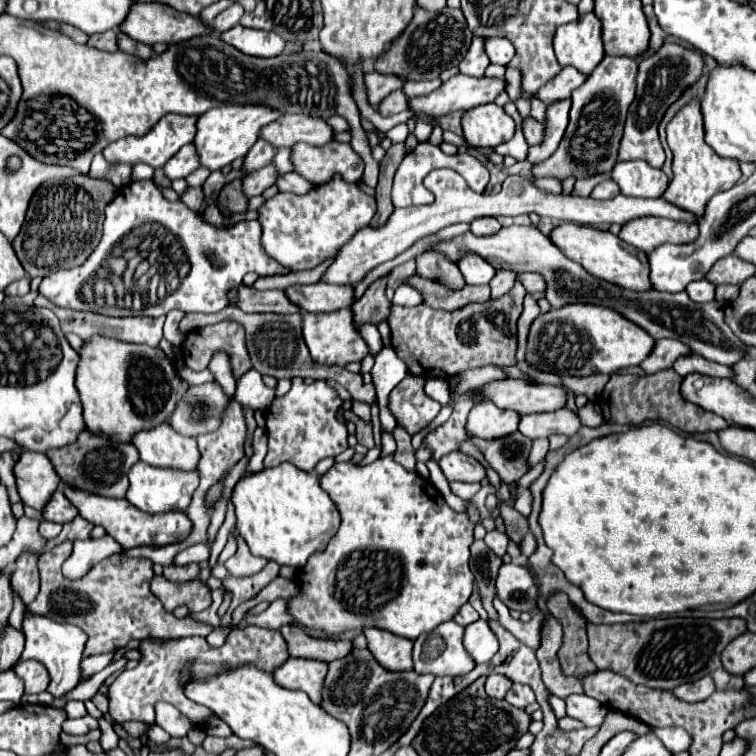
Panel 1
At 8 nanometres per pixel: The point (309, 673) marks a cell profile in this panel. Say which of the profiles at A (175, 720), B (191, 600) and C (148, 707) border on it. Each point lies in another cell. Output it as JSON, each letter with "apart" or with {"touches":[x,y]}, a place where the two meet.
{"A":"apart","B":"apart","C":{"touches":[279,665]}}

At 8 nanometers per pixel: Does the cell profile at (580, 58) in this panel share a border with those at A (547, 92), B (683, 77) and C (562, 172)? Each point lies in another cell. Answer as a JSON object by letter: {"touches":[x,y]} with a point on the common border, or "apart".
{"A":{"touches":[576,70]},"B":"apart","C":{"touches":[597,65]}}

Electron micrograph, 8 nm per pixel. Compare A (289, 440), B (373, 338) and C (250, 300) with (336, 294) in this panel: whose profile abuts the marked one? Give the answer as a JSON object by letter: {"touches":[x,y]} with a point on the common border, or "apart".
{"A":"apart","B":"apart","C":{"touches":[292,302]}}

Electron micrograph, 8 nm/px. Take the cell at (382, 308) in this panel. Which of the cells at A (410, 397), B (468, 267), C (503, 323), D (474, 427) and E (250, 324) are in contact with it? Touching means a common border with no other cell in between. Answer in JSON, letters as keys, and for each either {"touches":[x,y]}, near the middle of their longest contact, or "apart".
{"A":"apart","B":"apart","C":{"touches":[389,315]},"D":"apart","E":"apart"}

